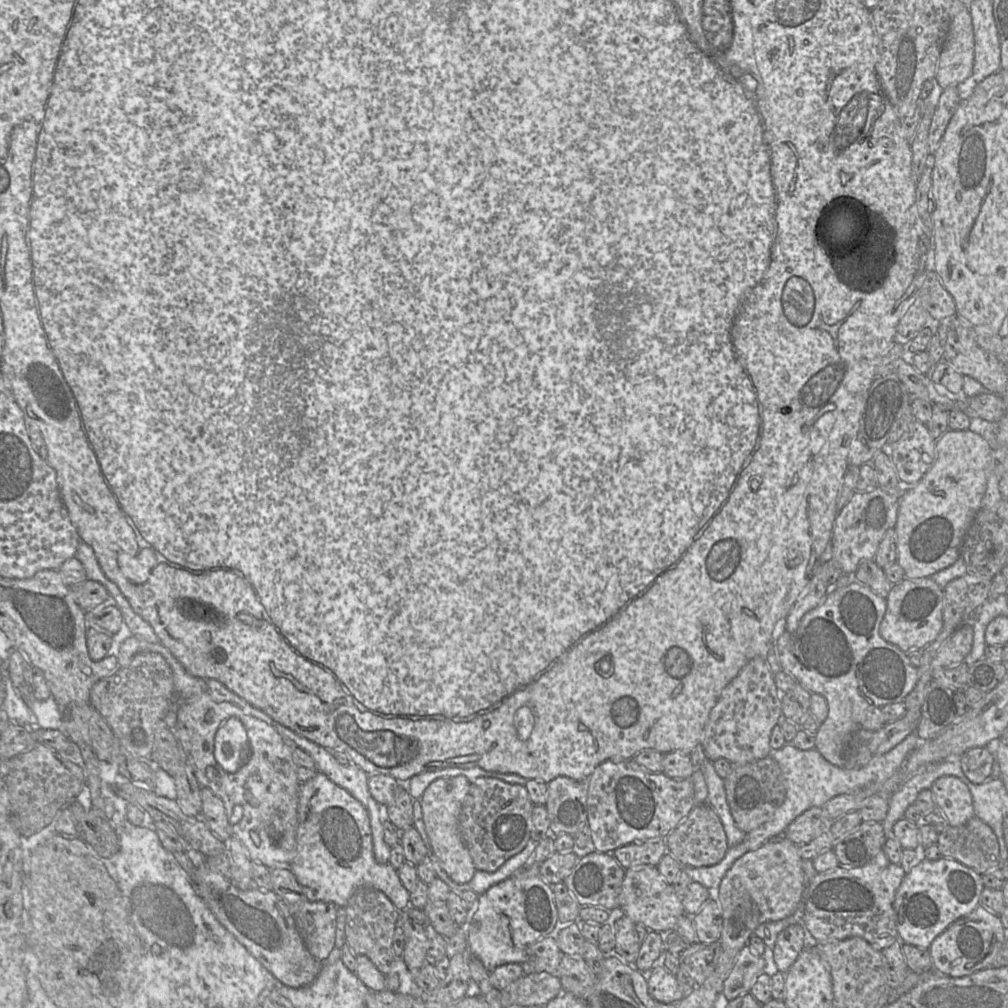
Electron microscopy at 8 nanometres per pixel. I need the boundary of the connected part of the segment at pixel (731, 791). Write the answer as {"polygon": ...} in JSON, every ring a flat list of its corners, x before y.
{"polygon":[[770,755,746,764,734,765,732,772,724,779,724,786,735,824,745,833,770,820,786,797,781,768]]}

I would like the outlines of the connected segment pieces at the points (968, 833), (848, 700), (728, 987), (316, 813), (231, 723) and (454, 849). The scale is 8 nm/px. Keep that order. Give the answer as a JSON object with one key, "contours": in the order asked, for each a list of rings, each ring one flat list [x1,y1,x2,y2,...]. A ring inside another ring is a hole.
{"contours":[[[973,816,960,826,948,826,938,836,937,846,943,857,954,859,983,875,998,867,999,844,992,828]],[[853,580,848,586,830,590,819,606,802,617,794,632,785,631,777,641,777,656,782,670,810,693,821,694,827,701,828,715,818,727,815,748,838,767,845,766,848,741,854,732,862,728,867,710,904,701,919,678,919,667,912,666,905,652,880,635,886,608,885,598]],[[747,944,738,957,723,984,723,994,730,1001,748,993,756,978,766,972,766,962,762,955,751,952]],[[317,772,300,785,297,813,296,854,289,868,305,899,346,907,357,888,369,886,383,892,399,911,407,909,410,892,402,884,398,871,389,862,381,864,375,859,370,818,361,802]],[[231,717,222,722,215,735,214,755,228,773,236,773,247,761,250,745,240,720]],[[445,776,430,783,420,798,423,822,432,850,447,876,458,884,469,882,476,871,459,830,459,815,469,787,470,782,464,776]]]}

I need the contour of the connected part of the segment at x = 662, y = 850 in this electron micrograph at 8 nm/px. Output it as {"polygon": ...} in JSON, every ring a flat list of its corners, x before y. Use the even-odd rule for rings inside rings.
{"polygon":[[656,837,619,847,613,855,624,869,628,869,639,865,657,866,666,853,666,838]]}

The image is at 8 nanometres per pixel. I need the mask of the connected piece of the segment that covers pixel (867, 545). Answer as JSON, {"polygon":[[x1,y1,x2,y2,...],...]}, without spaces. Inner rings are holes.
{"polygon":[[877,486,866,492,854,492,838,512,832,531,831,557,839,564,843,574,854,574,862,563,874,560,885,533,895,527,898,505,898,493,888,493]]}

